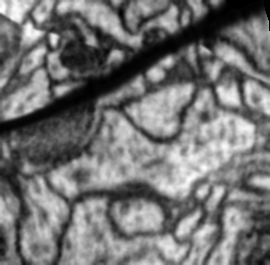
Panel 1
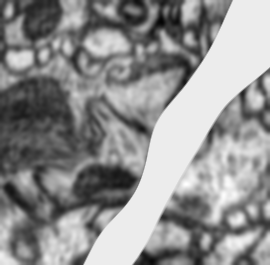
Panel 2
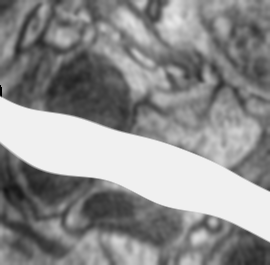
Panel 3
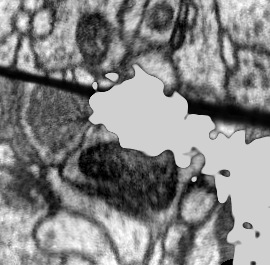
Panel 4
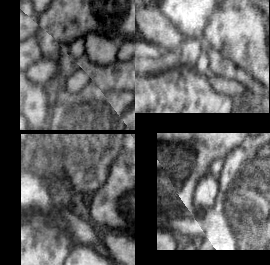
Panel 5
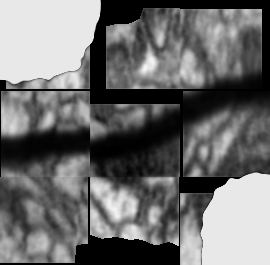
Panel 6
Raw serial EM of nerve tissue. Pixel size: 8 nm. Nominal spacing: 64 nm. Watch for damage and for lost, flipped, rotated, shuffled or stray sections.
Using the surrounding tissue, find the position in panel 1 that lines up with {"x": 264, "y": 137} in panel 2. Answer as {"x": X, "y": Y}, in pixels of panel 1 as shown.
{"x": 240, "y": 125}

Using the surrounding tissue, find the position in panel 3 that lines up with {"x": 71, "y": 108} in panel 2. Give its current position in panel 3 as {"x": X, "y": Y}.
{"x": 132, "y": 89}

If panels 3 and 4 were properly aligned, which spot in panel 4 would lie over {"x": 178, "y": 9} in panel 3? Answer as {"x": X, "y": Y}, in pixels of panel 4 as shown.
{"x": 199, "y": 32}

